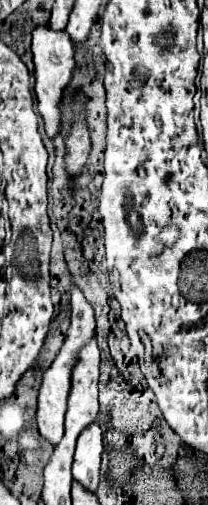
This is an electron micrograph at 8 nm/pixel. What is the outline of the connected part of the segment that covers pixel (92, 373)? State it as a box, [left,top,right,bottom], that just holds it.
[48,339,100,463]

